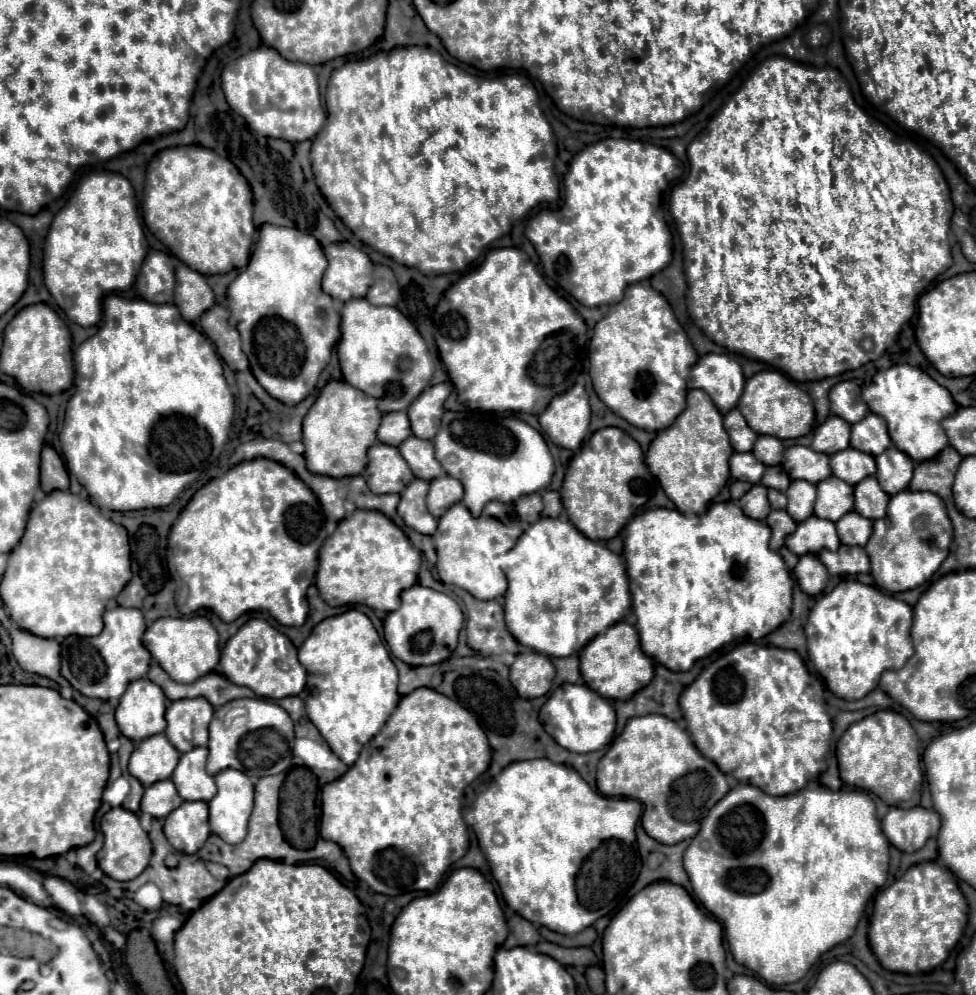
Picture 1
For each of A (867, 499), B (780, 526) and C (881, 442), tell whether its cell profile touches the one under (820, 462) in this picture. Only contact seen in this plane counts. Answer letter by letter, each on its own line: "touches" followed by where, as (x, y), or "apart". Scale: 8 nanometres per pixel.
A: apart
B: apart
C: apart

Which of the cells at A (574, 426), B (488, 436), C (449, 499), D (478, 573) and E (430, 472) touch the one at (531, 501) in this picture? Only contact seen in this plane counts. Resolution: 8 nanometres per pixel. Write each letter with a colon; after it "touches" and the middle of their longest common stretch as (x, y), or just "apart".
A: apart
B: touches (526, 494)
C: apart
D: touches (517, 515)
E: apart

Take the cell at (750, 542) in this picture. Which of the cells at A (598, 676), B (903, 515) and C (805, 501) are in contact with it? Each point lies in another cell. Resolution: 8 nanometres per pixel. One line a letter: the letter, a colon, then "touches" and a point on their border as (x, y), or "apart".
A: touches (640, 644)
B: apart
C: apart

